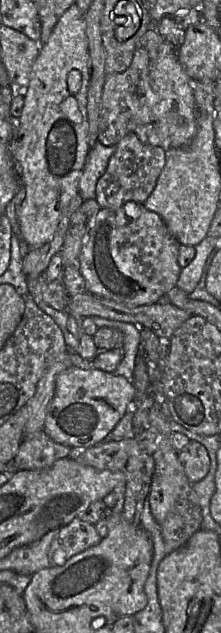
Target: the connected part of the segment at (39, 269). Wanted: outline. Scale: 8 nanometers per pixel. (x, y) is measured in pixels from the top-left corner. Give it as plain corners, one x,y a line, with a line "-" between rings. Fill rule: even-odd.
80,193
73,197
52,239
38,248
32,248
24,257
22,271
27,278
36,278
44,274
52,257
61,250
71,217
83,201

